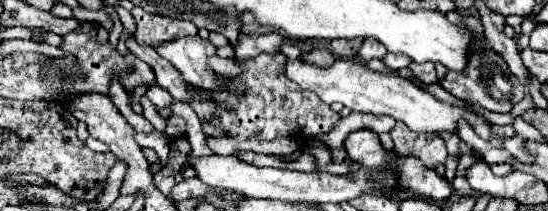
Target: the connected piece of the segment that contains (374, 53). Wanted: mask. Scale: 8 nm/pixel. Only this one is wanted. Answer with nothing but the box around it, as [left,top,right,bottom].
[360,41,386,61]

